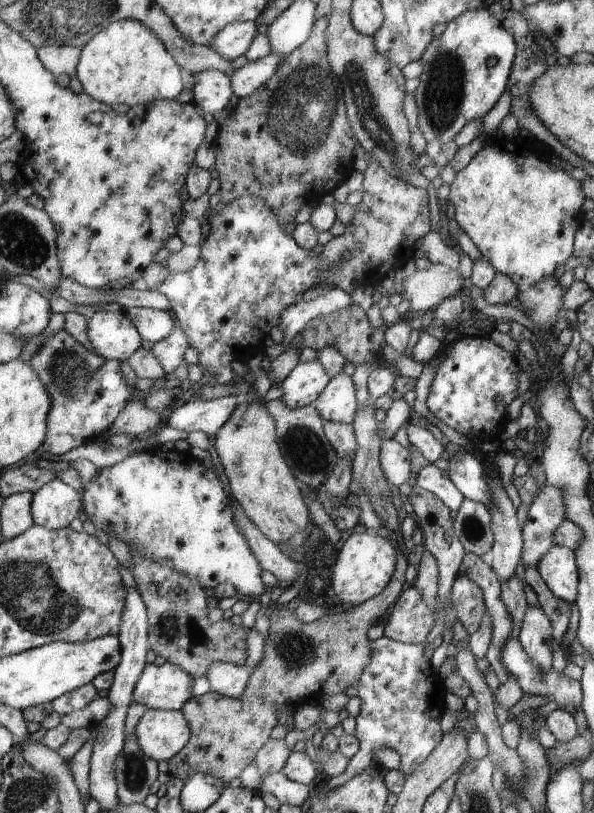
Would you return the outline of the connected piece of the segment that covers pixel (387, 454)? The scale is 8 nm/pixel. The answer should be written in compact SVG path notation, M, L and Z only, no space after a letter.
M384 439L380 454L381 469L385 479L394 486L408 482L410 478L410 452L396 440Z

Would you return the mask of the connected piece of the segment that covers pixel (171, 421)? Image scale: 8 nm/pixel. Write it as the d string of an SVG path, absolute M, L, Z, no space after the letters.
M232 395L209 401L194 397L174 409L164 424L188 433L200 430L209 437L222 428L237 406L236 397Z

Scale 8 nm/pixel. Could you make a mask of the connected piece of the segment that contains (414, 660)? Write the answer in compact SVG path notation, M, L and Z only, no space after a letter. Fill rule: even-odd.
M384 635L371 643L373 656L358 681L361 707L355 718L354 736L358 739L359 751L349 759L349 766L342 774L328 779L326 793L340 788L353 776L367 769L376 751L381 748L396 750L401 756L400 771L411 774L443 737L440 720L446 708L444 697L448 690L439 671L432 668L430 659L424 654L424 642L409 645Z

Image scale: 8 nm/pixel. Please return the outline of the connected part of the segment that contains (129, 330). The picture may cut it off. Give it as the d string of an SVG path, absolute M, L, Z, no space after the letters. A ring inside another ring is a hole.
M102 310L88 319L87 335L93 350L108 360L127 361L142 346L143 339L126 312Z

